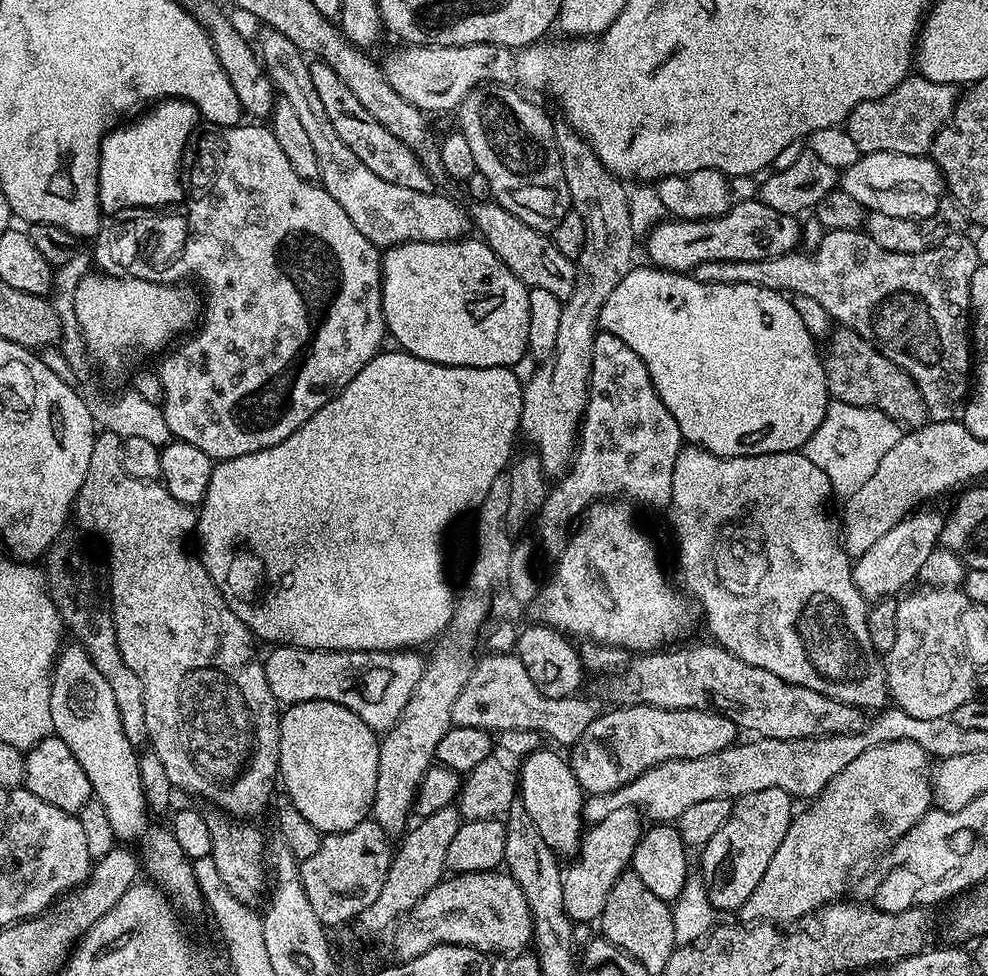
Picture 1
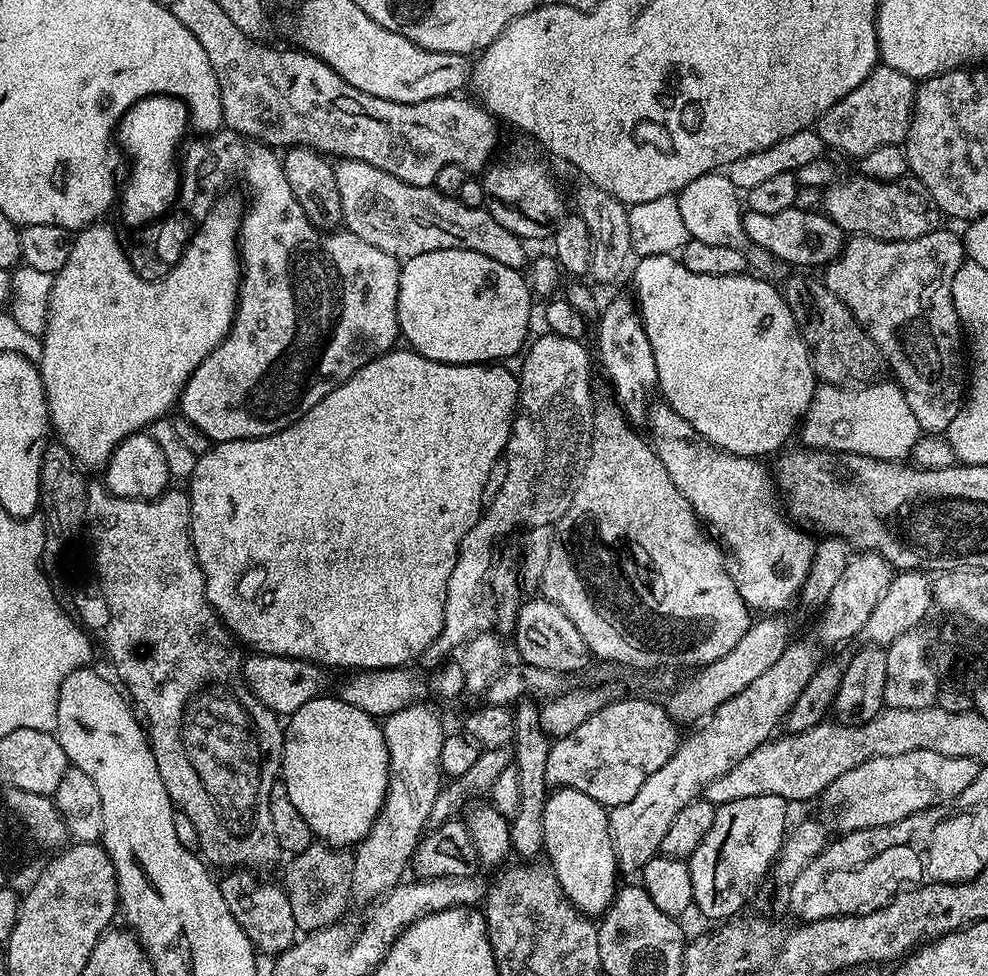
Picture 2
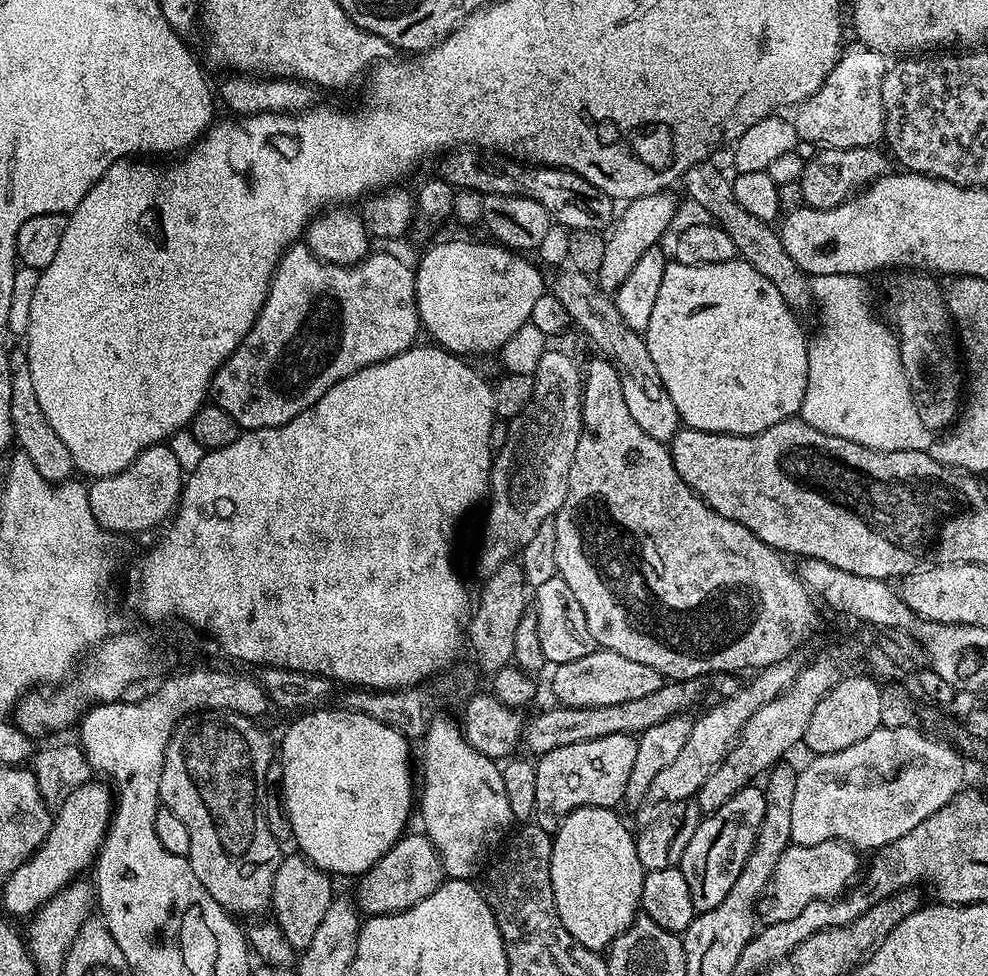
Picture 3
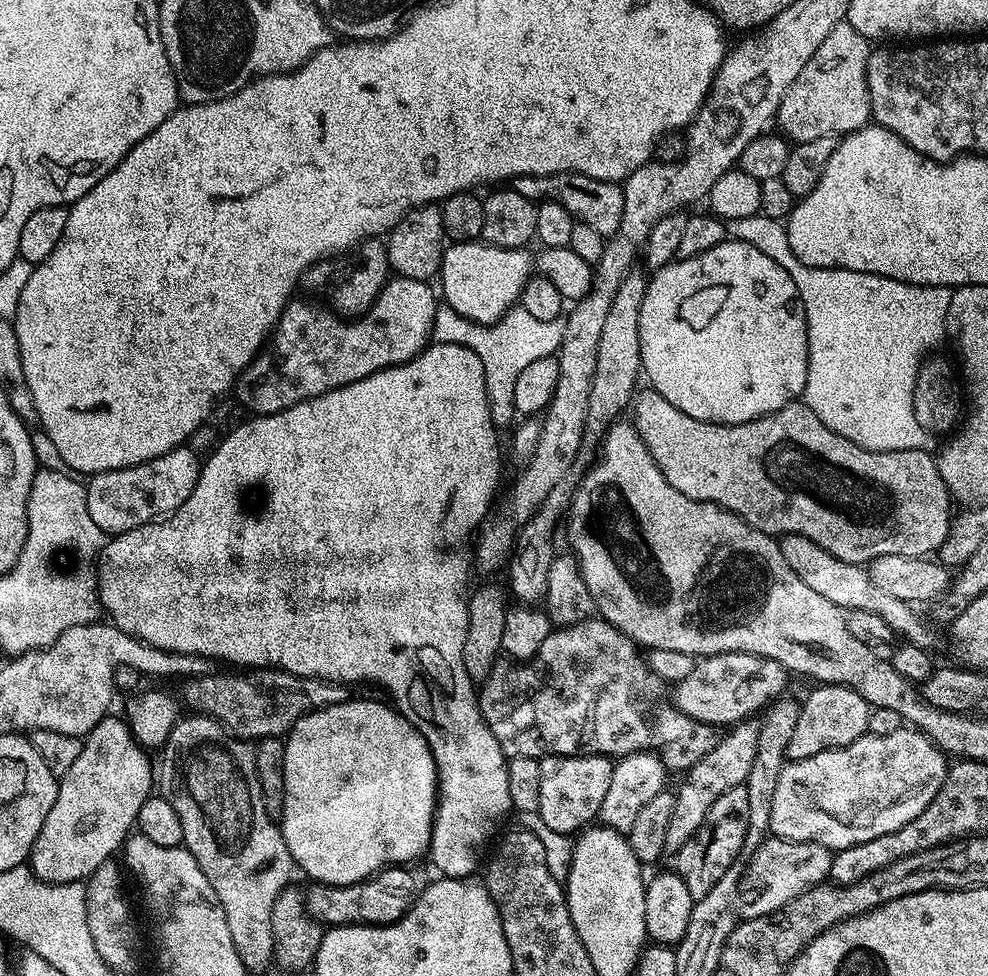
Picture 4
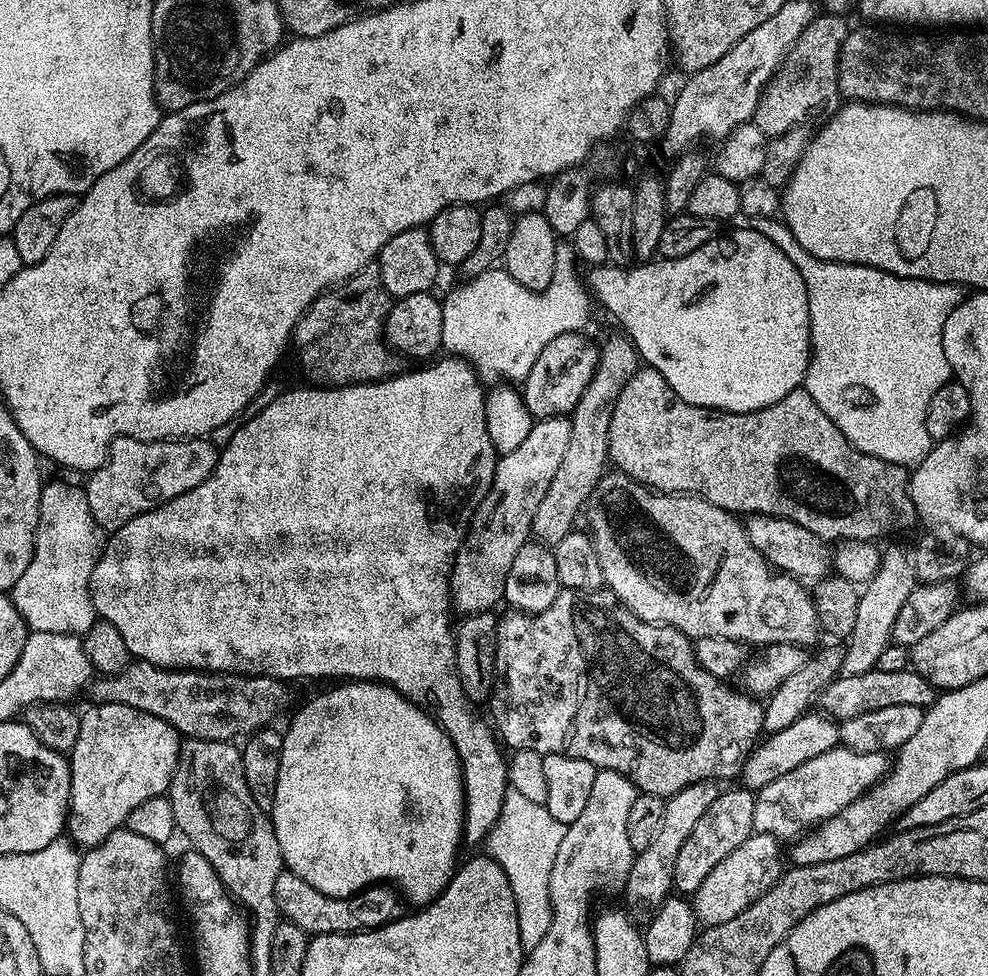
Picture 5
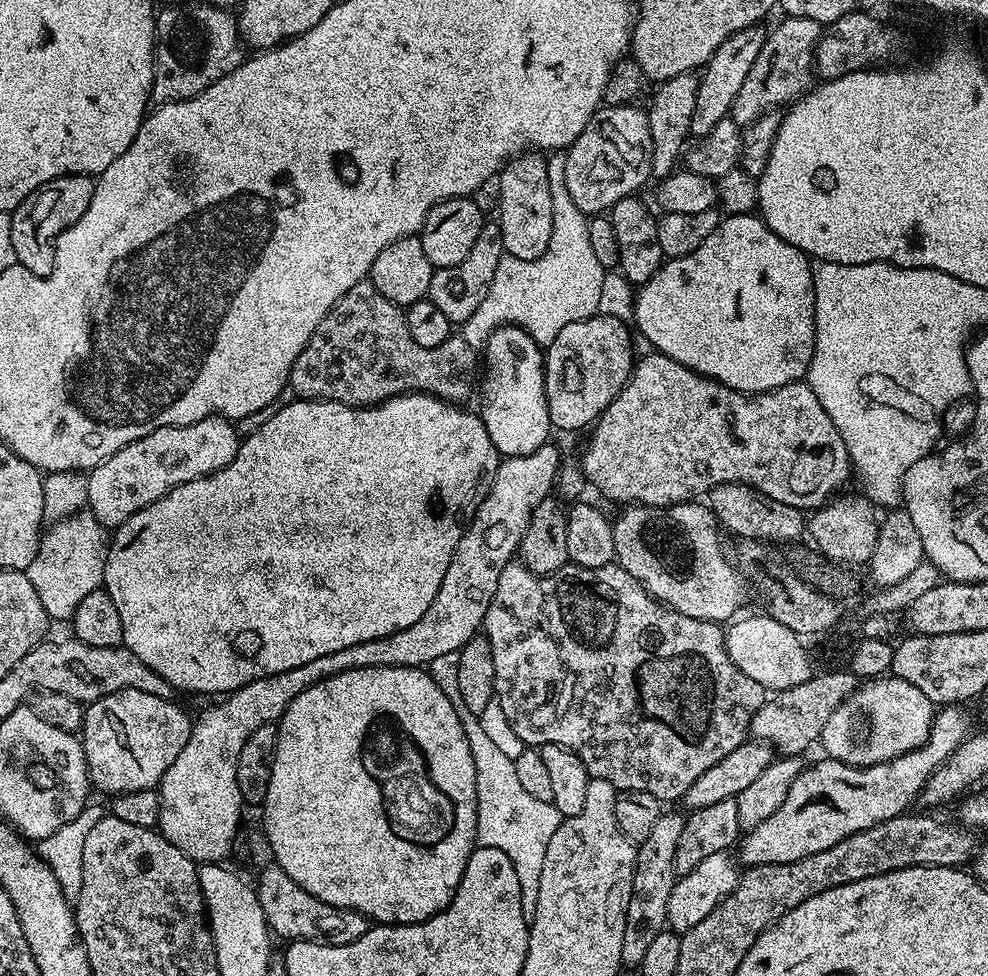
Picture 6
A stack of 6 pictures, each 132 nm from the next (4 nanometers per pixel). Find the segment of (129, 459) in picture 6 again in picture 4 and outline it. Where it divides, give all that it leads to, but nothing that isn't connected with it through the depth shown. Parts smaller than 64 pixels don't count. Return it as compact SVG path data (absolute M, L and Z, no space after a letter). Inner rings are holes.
M181 446L138 466L95 473L86 484L86 502L94 526L113 537L169 516L190 498L200 477L201 463L201 457L191 447Z

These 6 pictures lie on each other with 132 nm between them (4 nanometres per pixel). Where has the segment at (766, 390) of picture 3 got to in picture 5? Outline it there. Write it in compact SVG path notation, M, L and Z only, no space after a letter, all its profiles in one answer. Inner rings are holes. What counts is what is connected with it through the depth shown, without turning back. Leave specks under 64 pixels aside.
M754 226L736 228L733 232L717 235L715 240L706 242L706 246L698 246L694 254L686 254L686 258L653 259L651 262L640 262L635 265L636 272L628 276L620 284L620 300L613 310L612 316L621 324L623 331L631 338L641 361L647 367L658 370L666 382L670 382L670 390L682 398L682 402L690 402L690 406L707 408L718 412L757 412L766 406L774 406L786 398L786 394L801 387L804 375L808 372L808 361L812 351L812 327L810 326L810 306L806 282L802 282L802 274L798 274L798 266L770 242L768 236L758 234Z

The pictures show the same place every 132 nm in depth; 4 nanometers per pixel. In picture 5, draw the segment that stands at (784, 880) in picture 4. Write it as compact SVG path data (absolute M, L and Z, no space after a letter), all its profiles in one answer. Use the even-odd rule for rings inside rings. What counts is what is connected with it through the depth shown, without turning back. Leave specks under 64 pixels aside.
M756 832L748 836L738 850L726 854L726 858L714 866L706 876L706 882L702 882L691 897L697 921L704 926L730 922L730 918L738 918L738 914L742 914L742 910L754 903L767 888L779 882L786 868L786 860L784 864L780 857L780 847L782 844L777 837Z

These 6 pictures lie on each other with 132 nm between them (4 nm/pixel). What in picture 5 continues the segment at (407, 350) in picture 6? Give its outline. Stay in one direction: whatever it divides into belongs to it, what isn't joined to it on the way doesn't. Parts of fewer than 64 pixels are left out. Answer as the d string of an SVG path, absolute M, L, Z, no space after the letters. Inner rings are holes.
M376 262L319 296L304 311L294 333L294 348L296 344L300 364L312 379L309 381L320 386L370 384L393 375L398 356L384 338L384 323L393 303Z

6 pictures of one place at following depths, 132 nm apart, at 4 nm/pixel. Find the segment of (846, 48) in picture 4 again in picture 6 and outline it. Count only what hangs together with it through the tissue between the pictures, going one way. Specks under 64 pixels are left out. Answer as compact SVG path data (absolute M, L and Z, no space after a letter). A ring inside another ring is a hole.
M797 16L784 18L773 32L769 31L765 35L762 51L758 58L754 58L754 66L750 66L750 74L746 74L746 82L742 82L742 88L732 102L731 119L741 126L751 126L767 117L764 115L771 108L795 102L809 91L814 77L816 44L821 35L822 26L818 22Z

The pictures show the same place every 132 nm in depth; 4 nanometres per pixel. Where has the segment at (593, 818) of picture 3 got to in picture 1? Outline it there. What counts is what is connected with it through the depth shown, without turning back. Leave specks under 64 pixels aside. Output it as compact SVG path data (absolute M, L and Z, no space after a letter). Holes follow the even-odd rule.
M539 750L530 753L523 757L521 768L518 768L518 798L525 804L527 813L530 816L534 825L538 826L538 831L545 839L546 846L552 848L554 853L561 857L567 858L575 857L576 853L580 851L580 842L582 839L582 817L584 815L584 801L586 793L580 787L578 778L574 778L572 773L572 765L567 759L564 760L556 752L546 752L547 750Z

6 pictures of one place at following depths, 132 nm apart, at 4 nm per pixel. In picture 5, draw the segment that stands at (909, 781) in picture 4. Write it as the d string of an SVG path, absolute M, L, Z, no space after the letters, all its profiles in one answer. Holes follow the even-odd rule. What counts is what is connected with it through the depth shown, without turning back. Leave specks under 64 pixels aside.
M843 746L826 750L826 754L818 754L818 758L810 758L810 762L802 762L802 766L790 770L790 774L782 774L782 778L774 778L774 782L770 782L755 793L754 829L756 832L770 834L784 842L791 841L805 830L815 829L824 821L846 810L846 806L850 806L865 792L873 789L889 775L889 772L890 760L883 752L855 752Z

